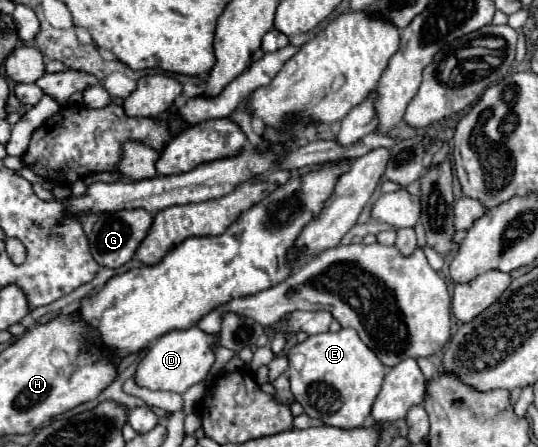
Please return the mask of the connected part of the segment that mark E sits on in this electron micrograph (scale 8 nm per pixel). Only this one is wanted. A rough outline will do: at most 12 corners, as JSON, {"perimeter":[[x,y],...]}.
{"perimeter":[[354,329],[288,353],[308,417],[364,425],[386,367]]}

